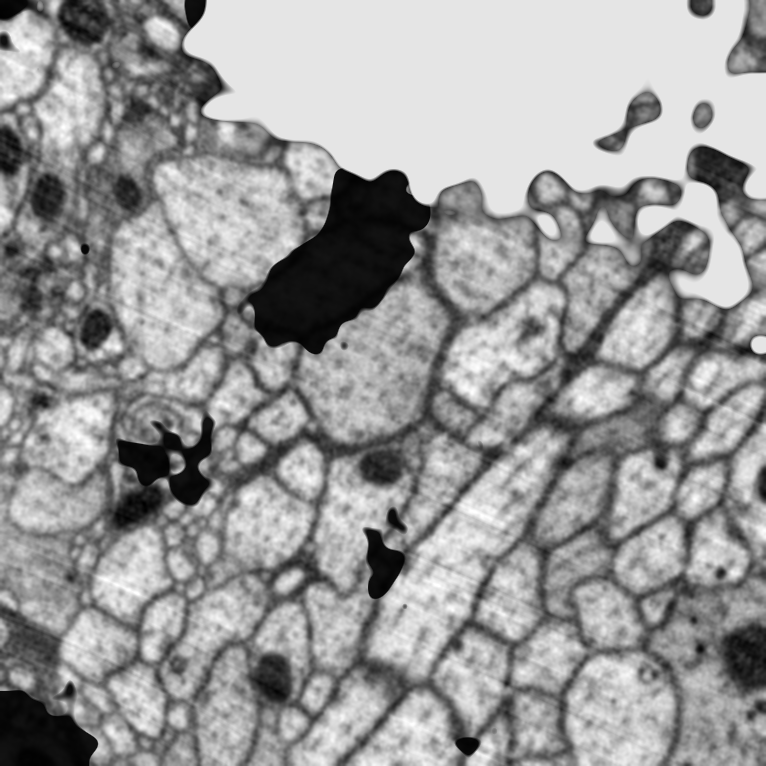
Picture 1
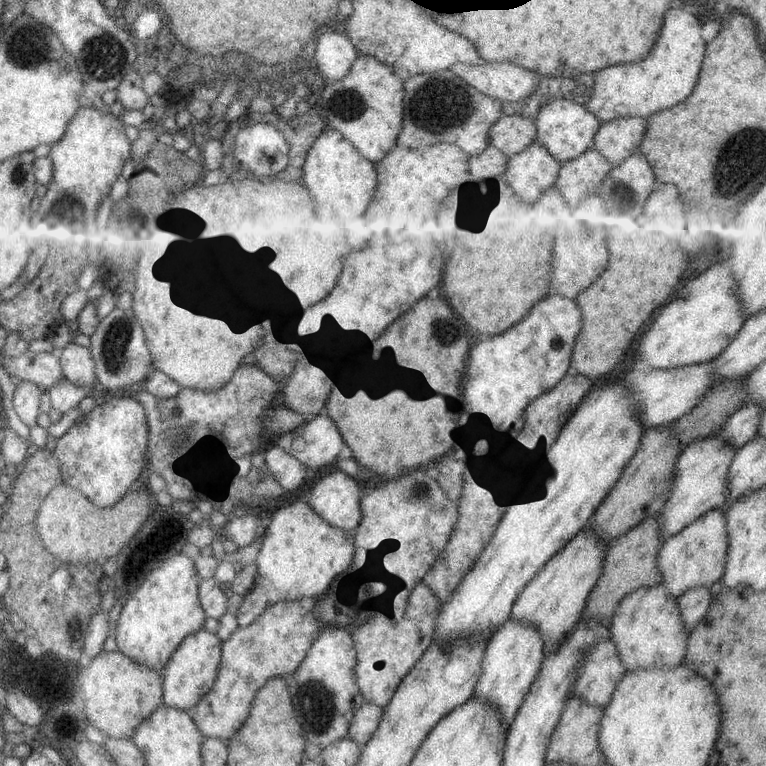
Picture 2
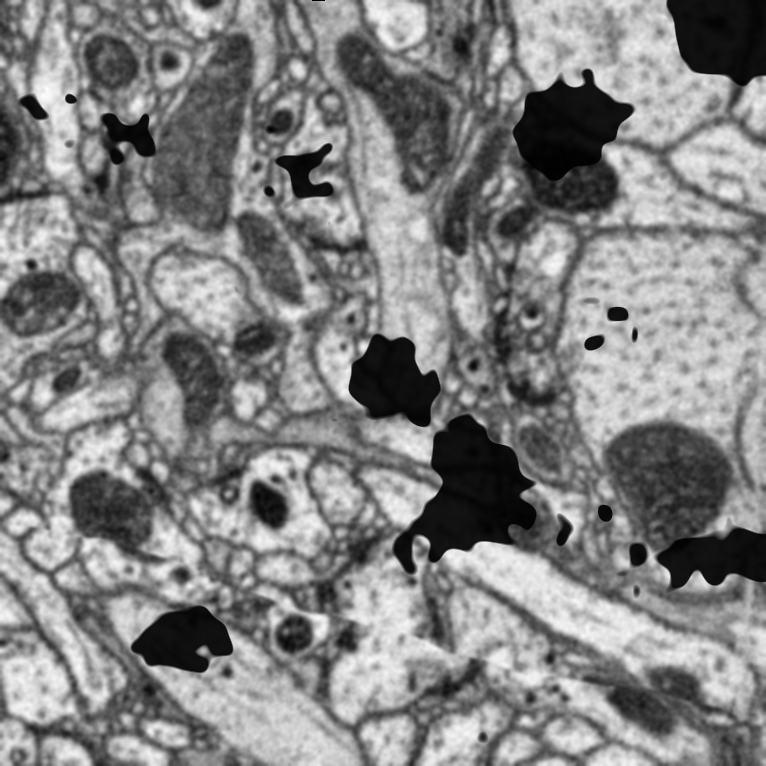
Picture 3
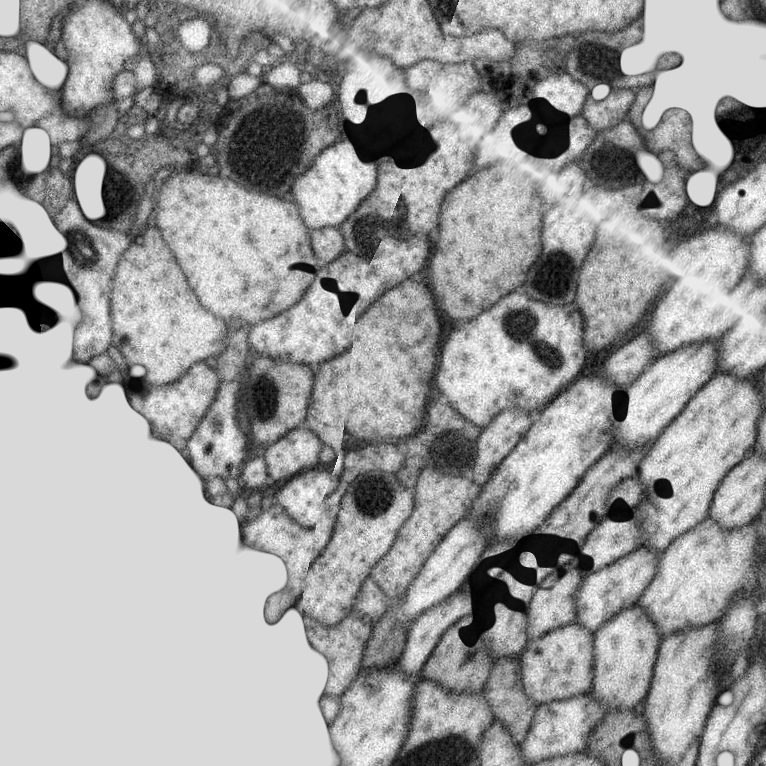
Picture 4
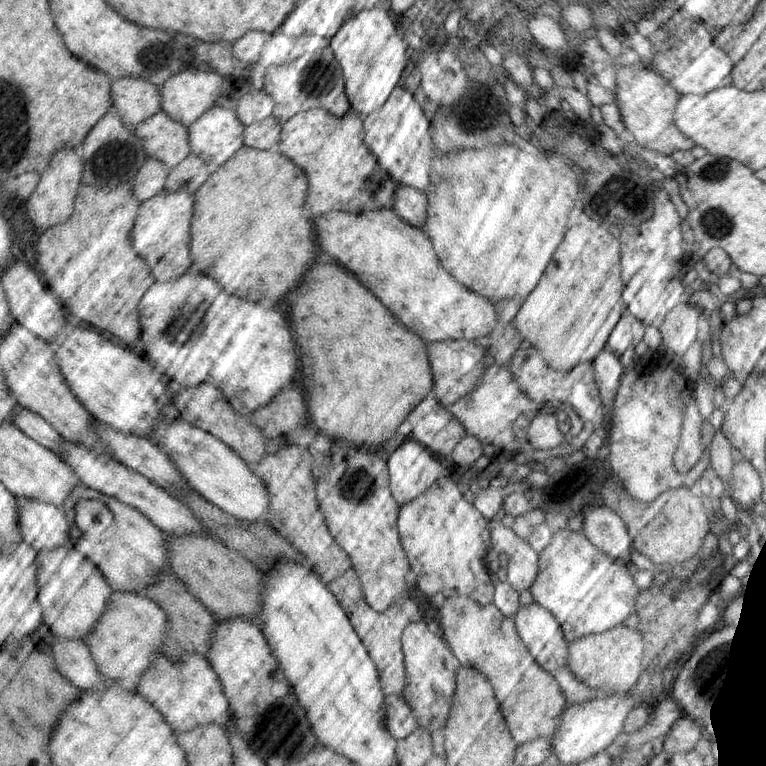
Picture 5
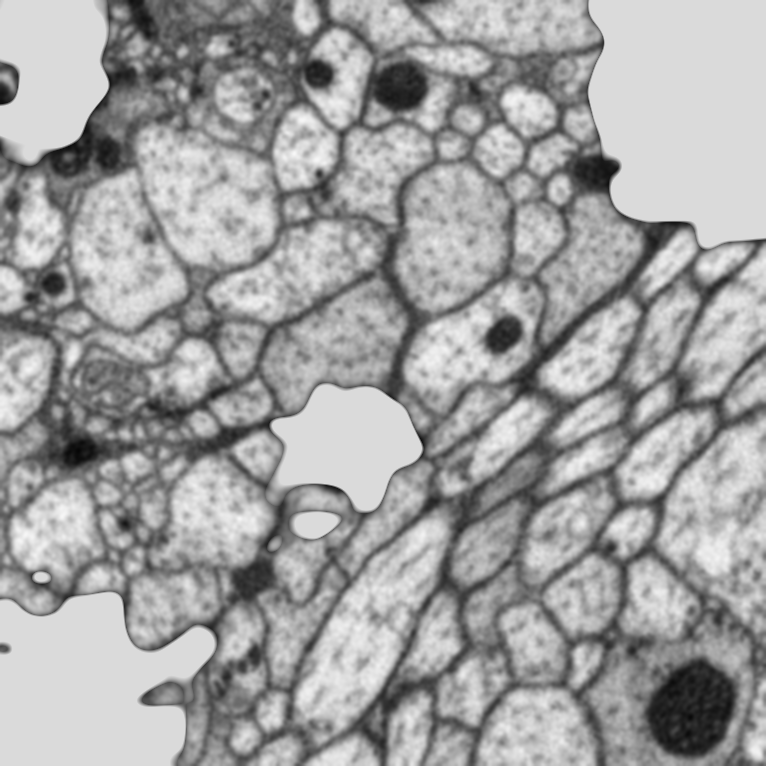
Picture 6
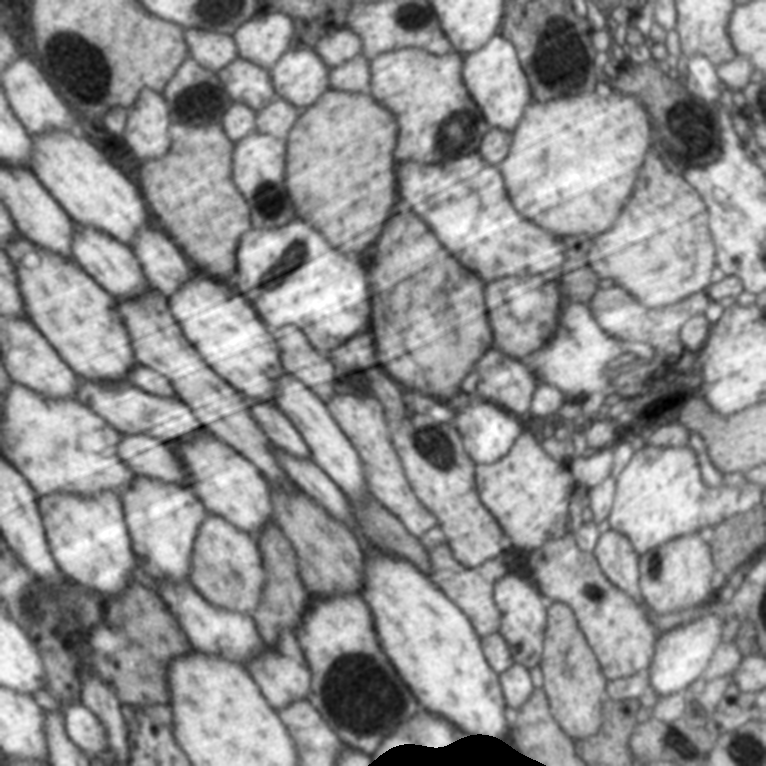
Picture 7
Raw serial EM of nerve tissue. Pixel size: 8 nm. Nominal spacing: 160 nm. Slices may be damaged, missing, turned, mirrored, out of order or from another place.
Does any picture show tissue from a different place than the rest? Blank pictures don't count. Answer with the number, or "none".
3

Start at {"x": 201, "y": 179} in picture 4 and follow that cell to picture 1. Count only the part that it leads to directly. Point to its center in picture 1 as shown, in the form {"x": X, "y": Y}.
{"x": 236, "y": 224}

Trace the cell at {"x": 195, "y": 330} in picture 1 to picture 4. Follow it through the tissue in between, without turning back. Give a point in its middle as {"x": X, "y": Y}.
{"x": 155, "y": 321}

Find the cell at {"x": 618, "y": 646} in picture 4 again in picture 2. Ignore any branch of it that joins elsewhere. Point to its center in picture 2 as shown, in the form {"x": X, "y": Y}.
{"x": 695, "y": 558}

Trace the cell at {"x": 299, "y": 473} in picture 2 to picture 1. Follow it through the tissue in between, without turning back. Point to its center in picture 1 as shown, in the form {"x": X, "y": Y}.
{"x": 250, "y": 451}

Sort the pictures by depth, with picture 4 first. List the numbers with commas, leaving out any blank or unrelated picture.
4, 7, 5, 6, 1, 2

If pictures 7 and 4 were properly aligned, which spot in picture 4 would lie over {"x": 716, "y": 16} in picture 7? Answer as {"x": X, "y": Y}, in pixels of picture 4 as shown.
{"x": 90, "y": 85}

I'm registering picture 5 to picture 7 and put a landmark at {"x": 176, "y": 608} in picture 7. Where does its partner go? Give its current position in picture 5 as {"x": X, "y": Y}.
{"x": 93, "y": 684}

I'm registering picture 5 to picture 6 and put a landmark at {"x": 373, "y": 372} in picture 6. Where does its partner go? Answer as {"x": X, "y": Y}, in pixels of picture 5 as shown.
{"x": 314, "y": 368}

